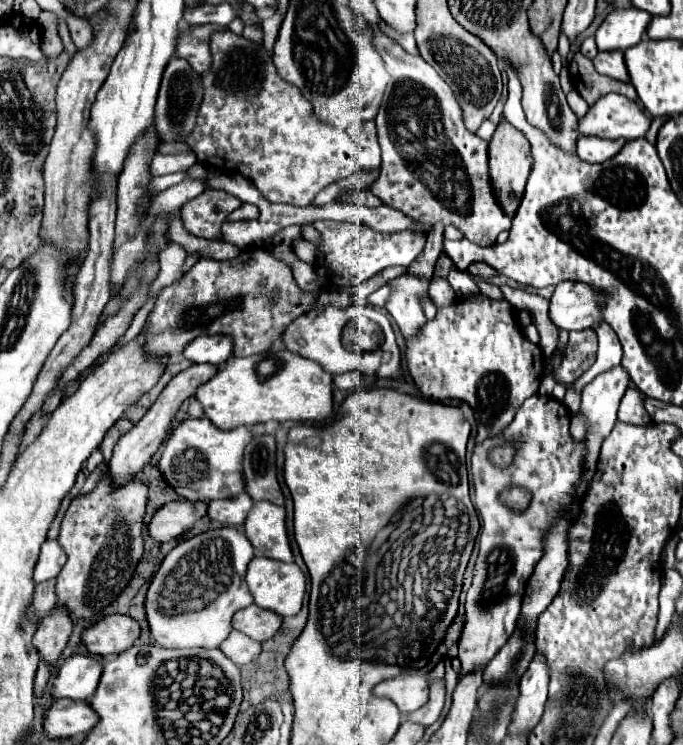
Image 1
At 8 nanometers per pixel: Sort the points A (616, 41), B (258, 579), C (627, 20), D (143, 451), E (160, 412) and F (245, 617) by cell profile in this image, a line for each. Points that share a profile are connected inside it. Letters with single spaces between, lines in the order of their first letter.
A C
B
D E
F

